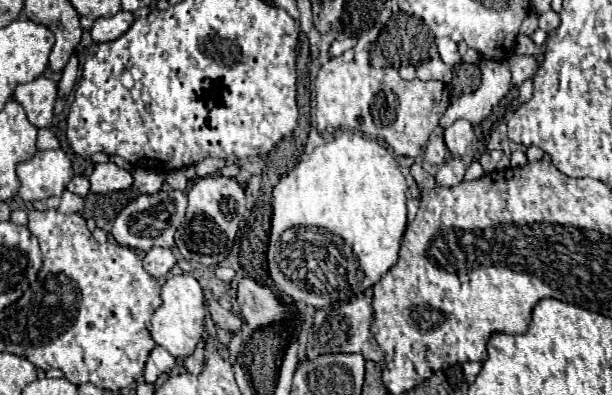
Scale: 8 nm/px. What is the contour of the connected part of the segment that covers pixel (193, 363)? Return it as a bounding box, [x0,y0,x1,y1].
[184,340,204,374]

